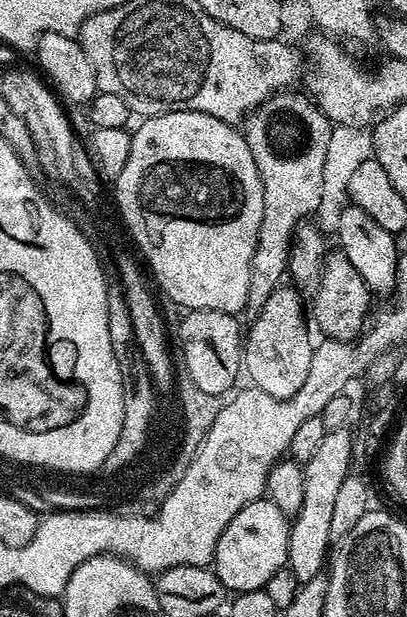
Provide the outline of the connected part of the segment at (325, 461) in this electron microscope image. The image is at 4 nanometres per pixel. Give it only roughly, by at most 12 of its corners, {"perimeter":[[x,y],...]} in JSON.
{"perimeter":[[329,431],[303,467],[287,566],[300,584],[329,559],[333,505],[353,435]]}

